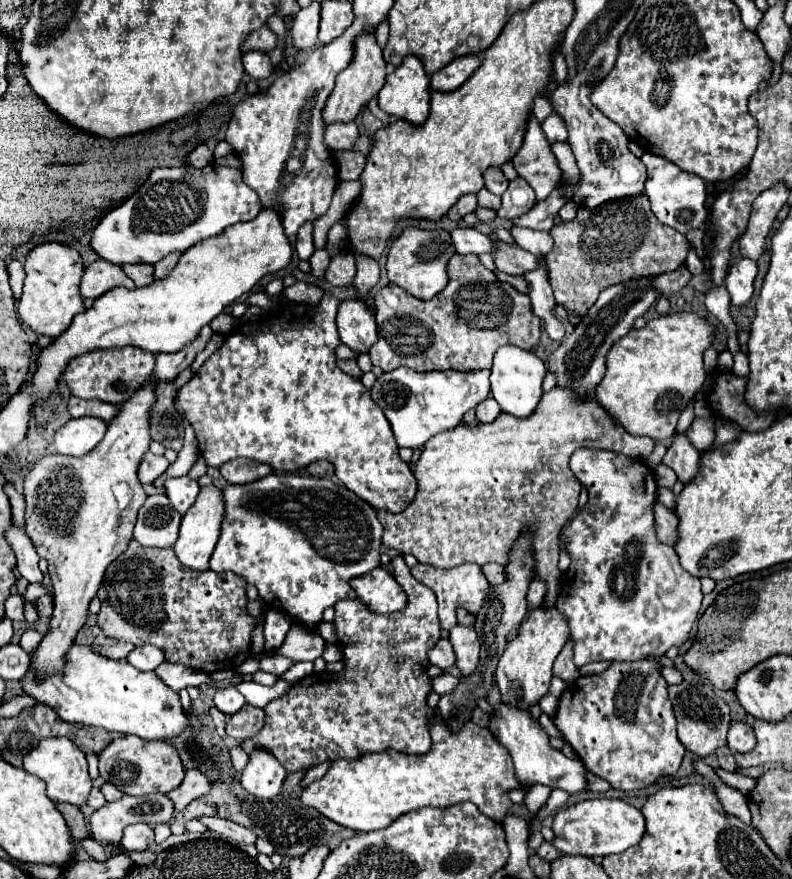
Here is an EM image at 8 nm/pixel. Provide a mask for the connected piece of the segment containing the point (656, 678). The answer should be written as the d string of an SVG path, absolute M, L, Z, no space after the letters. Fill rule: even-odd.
M655 660L637 662L613 662L605 672L593 676L579 676L559 698L559 708L553 716L555 728L563 734L563 740L579 754L587 770L607 782L615 790L639 790L655 784L661 776L677 772L685 748L677 738L677 722L673 706L667 696L667 682L659 672L661 664Z

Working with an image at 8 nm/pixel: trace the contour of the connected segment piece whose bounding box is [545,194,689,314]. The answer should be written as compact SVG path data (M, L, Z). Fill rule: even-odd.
M645 194L605 202L595 210L581 206L577 218L553 226L551 236L555 246L545 256L545 264L555 300L577 314L587 314L587 310L597 302L599 292L609 286L677 270L685 264L689 252L687 238L655 218Z

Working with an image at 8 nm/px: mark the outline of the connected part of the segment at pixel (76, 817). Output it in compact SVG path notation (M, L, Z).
M57 804L57 810L63 814L69 830L71 830L71 836L75 840L83 840L83 838L91 838L91 832L85 830L85 818L83 818L83 812L77 808L77 806L71 806L71 804Z

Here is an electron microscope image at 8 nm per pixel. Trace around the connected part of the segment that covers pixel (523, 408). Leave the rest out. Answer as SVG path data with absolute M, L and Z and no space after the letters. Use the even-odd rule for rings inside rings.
M501 346L495 352L491 368L491 396L499 402L501 410L517 418L527 418L541 400L541 382L545 378L545 364L533 352L517 346Z

